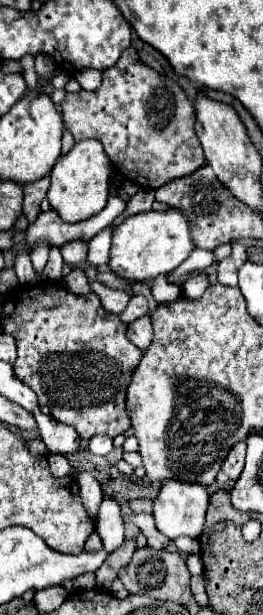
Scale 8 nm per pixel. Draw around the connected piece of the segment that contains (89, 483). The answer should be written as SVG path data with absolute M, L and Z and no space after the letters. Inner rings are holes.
M75 468L74 471L78 475L78 485L80 485L80 497L84 503L84 509L92 521L92 525L98 525L98 507L102 501L102 489L96 483L94 475L90 471L84 471L81 468Z

